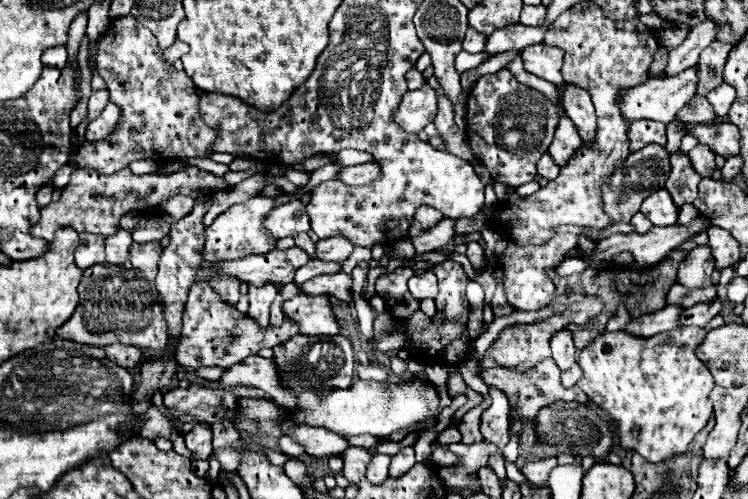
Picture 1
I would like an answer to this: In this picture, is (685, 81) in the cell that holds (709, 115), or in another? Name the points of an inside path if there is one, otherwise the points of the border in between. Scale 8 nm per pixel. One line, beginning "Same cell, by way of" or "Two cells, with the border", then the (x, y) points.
Two cells, with the border (677, 119), (678, 112), (682, 108), (684, 108), (686, 104), (689, 104), (689, 101), (695, 95)

